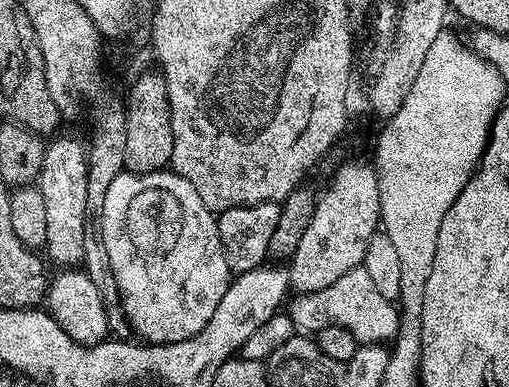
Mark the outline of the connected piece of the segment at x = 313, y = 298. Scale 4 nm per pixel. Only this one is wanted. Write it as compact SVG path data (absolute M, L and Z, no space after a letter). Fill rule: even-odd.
M365 267L340 275L336 283L315 293L299 293L288 305L288 312L295 328L300 331L317 331L324 327L348 327L352 335L363 345L381 345L393 342L398 331L399 307L395 302L384 299L372 283Z

